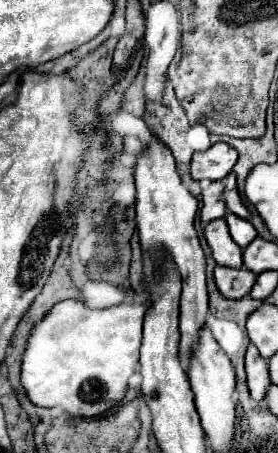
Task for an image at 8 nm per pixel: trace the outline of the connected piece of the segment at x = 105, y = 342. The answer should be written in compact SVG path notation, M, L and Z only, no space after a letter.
M62 300L58 302L48 316L34 328L24 358L22 358L22 386L26 388L28 398L36 406L54 408L60 406L72 416L92 418L100 416L112 406L116 406L128 390L128 378L136 372L138 350L142 340L142 322L150 304L118 304L112 308L94 310L88 308L82 300Z

